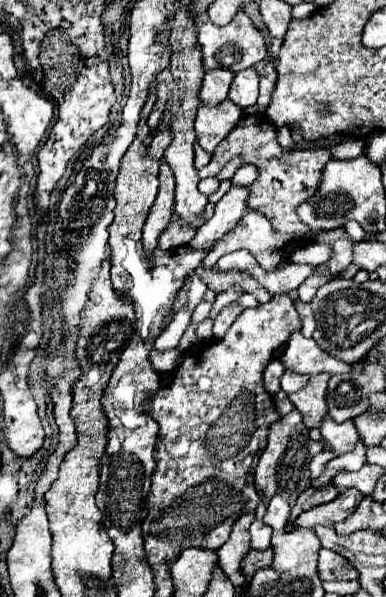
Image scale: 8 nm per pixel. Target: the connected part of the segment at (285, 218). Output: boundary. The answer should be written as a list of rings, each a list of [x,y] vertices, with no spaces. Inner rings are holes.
[[[248,114],[248,116],[242,116],[242,120],[238,122],[238,126],[218,144],[218,148],[216,148],[210,164],[204,166],[198,174],[200,174],[200,178],[218,176],[218,172],[234,156],[240,156],[242,164],[254,164],[258,168],[258,178],[250,186],[250,196],[246,200],[246,206],[250,210],[262,212],[270,220],[270,224],[272,224],[272,228],[276,232],[286,232],[286,234],[292,234],[298,240],[304,240],[304,238],[308,238],[312,234],[310,234],[310,228],[300,222],[300,218],[296,214],[296,208],[304,200],[312,198],[312,194],[316,194],[316,188],[320,186],[322,170],[324,170],[326,162],[330,160],[328,148],[286,152],[286,150],[280,148],[278,140],[276,140],[276,134],[278,134],[278,130],[268,120],[266,114]]]

